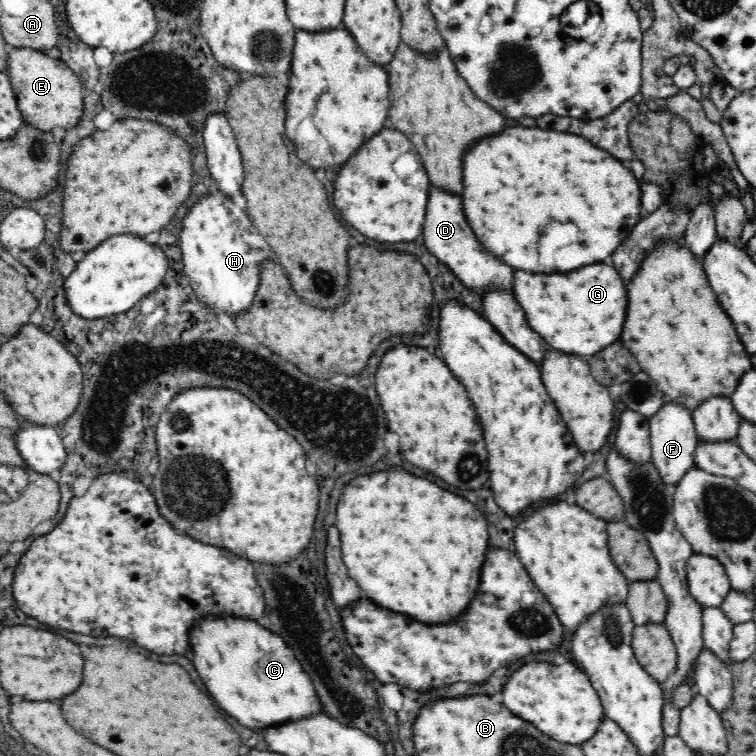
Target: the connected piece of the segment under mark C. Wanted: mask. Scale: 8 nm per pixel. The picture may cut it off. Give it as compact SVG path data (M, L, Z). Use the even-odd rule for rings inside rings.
M208 618L202 626L198 626L192 634L194 644L194 666L204 680L208 692L232 718L236 718L242 726L254 732L266 730L272 726L282 726L288 722L306 720L318 716L322 712L322 702L312 686L310 676L304 672L302 664L296 660L294 652L282 642L280 636L270 634L256 622L236 620L236 618Z

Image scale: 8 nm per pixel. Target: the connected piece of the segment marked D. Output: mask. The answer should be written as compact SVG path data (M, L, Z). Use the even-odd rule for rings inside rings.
M438 190L430 192L430 202L426 206L426 220L423 228L423 242L428 252L437 258L450 272L454 274L458 282L462 283L468 290L481 292L482 295L496 292L496 290L514 290L514 268L506 266L504 262L496 260L474 236L470 230L462 200L458 196L448 196Z

